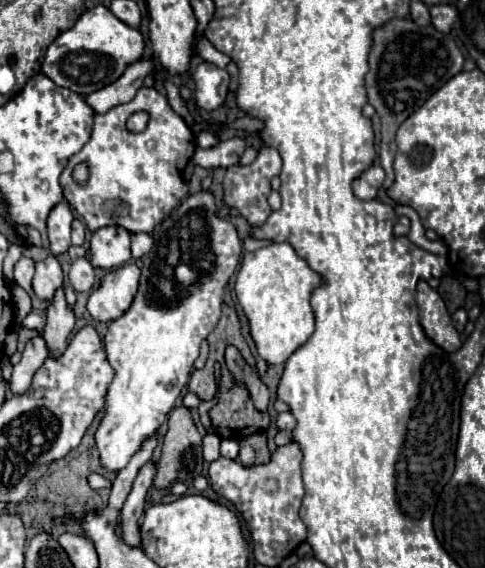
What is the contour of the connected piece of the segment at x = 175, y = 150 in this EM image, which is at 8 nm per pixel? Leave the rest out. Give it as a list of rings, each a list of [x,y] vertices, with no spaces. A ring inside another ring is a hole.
[[[141,87],[133,101],[117,105],[105,115],[95,115],[91,139],[75,157],[71,157],[67,169],[61,173],[63,197],[85,221],[89,231],[119,223],[119,227],[125,227],[129,233],[153,233],[155,225],[161,223],[189,193],[181,173],[193,151],[193,131],[171,109],[167,95],[153,87]],[[137,111],[145,111],[149,123],[145,131],[129,133],[125,121]],[[79,163],[87,163],[89,167],[85,185],[79,185],[73,179],[73,169]]]

